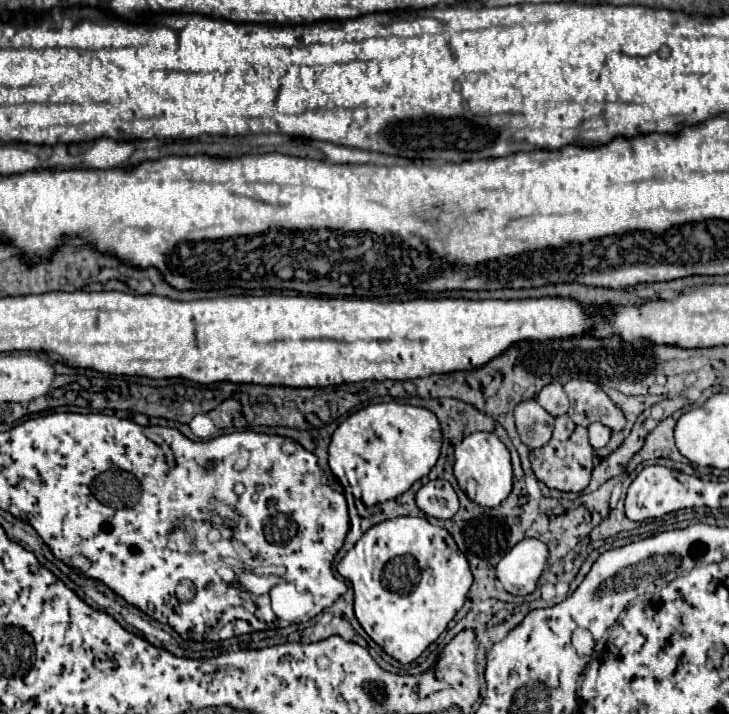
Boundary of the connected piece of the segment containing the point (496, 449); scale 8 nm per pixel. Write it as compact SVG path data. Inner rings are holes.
M472 433L462 439L462 443L456 447L456 463L454 463L454 475L458 479L458 485L464 489L468 479L474 479L478 483L476 491L476 503L482 507L496 507L500 505L512 491L512 463L510 463L510 451L506 445L494 435L494 433Z

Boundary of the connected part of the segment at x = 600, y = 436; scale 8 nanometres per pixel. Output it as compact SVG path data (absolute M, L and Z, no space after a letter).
M596 421L596 423L592 423L592 425L588 427L588 433L590 433L590 445L592 445L594 449L600 449L600 447L604 447L604 445L608 443L612 431L610 431L606 425L600 425L600 423Z

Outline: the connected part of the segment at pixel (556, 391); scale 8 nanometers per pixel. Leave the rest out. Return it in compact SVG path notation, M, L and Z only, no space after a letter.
M560 383L546 385L546 387L536 395L536 401L538 401L552 417L566 415L566 411L568 411L568 395L564 393L564 387L562 387Z

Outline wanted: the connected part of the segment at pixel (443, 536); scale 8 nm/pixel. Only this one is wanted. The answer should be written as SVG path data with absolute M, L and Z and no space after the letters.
M396 517L396 519L388 519L388 521L382 521L382 523L374 525L374 527L370 527L370 529L360 537L360 541L344 555L344 559L338 563L336 569L338 569L338 573L340 573L342 577L346 577L346 579L352 583L352 589L354 591L354 613L356 619L358 619L358 623L362 625L362 629L364 629L364 631L372 637L372 641L378 643L390 657L394 657L396 661L400 661L400 663L404 663L404 665L416 661L416 659L424 653L424 649L426 649L432 641L436 641L436 639L440 637L440 633L442 633L442 631L448 627L448 623L454 619L456 611L464 605L466 593L468 593L468 589L470 589L470 585L472 585L470 565L468 565L466 557L460 553L460 549L458 549L458 545L456 545L456 541L452 539L452 535L450 535L446 529L442 529L442 527L430 525L430 523L428 523L426 519L422 519L422 517Z

